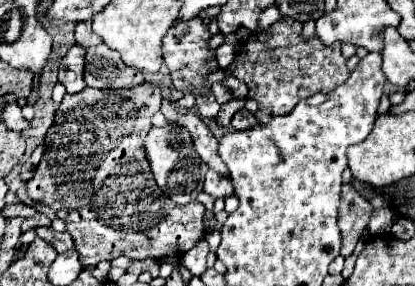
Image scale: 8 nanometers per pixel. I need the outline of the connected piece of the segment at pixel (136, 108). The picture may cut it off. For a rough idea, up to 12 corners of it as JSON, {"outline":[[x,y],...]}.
{"outline":[[161,89],[121,93],[133,129],[89,157],[49,145],[29,197],[65,221],[85,267],[181,257],[199,201],[153,181],[143,141]]}

